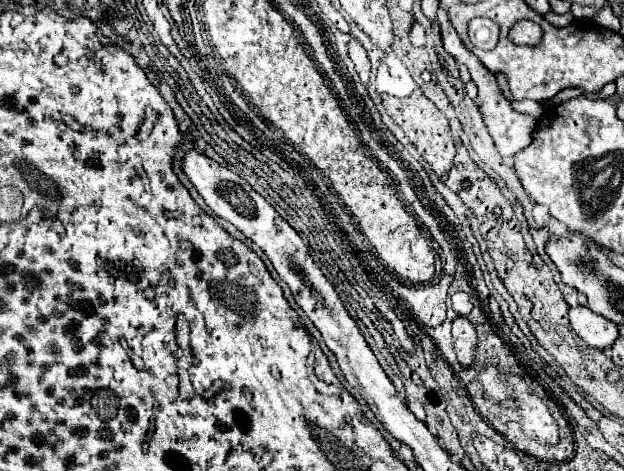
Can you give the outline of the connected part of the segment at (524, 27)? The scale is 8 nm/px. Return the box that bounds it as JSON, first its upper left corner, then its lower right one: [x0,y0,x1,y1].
[508,21,541,46]

